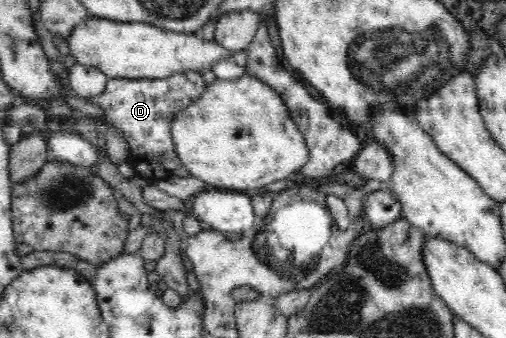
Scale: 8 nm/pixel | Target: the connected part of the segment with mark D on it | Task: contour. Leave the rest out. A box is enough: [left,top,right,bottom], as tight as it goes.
[86,71,206,184]

